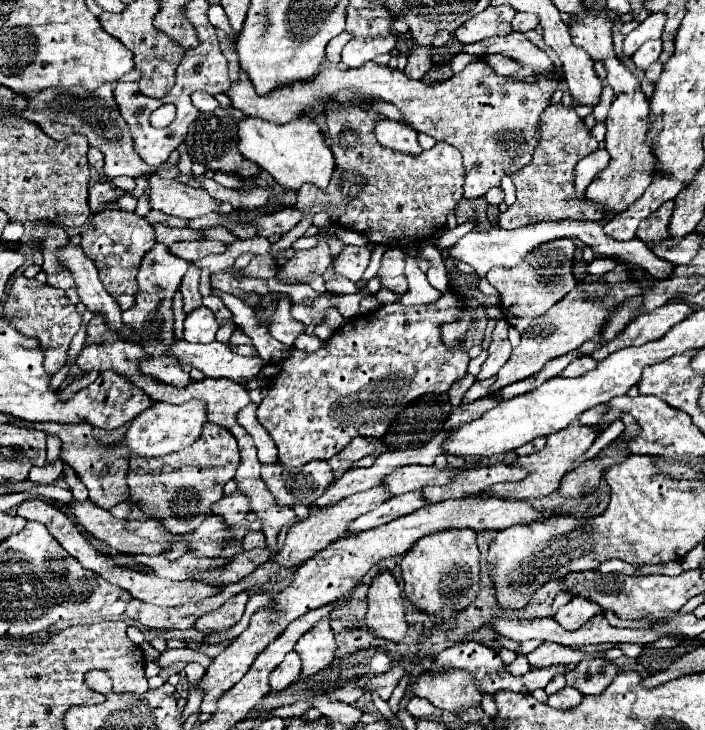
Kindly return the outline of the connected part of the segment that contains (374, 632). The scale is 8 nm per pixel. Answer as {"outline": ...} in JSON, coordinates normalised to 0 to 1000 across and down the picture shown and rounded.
{"outline":[[[555,784],[538,786],[521,814],[518,858],[526,871],[569,879],[577,868],[569,805]]]}

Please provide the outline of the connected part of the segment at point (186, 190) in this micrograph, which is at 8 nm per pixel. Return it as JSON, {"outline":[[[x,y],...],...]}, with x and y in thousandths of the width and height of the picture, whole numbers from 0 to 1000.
{"outline":[[[223,238],[211,241],[211,282],[217,288],[254,296],[262,301],[308,290],[311,274],[299,271],[294,260],[277,260],[254,247],[231,247]]]}

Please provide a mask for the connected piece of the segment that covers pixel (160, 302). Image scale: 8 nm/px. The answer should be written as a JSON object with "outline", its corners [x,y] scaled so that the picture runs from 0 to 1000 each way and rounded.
{"outline":[[[220,334],[214,345],[206,348],[197,367],[197,378],[194,378],[197,403],[194,403],[191,419],[174,427],[174,444],[180,444],[180,449],[191,449],[191,455],[197,455],[197,466],[203,466],[203,479],[209,485],[209,493],[197,499],[197,504],[203,504],[203,512],[220,515],[220,521],[243,526],[243,529],[254,529],[254,532],[271,526],[271,515],[262,512],[260,499],[254,499],[254,493],[248,493],[243,482],[237,482],[237,471],[248,468],[245,405],[254,397],[254,389],[268,364],[271,362],[265,362],[262,356],[245,351],[234,334]]]}

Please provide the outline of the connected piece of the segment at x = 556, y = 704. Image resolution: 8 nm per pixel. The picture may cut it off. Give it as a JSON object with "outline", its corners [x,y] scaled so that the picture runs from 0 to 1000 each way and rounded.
{"outline":[[[799,942],[796,948],[779,953],[779,967],[787,973],[804,973],[804,970],[816,970],[816,964],[821,964],[821,959],[827,959],[827,951],[816,942]]]}

